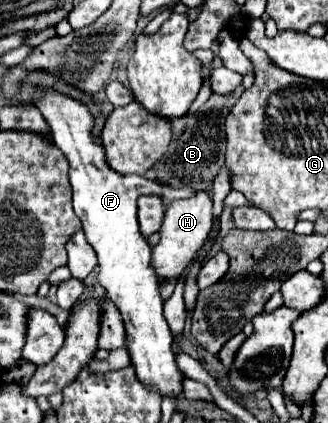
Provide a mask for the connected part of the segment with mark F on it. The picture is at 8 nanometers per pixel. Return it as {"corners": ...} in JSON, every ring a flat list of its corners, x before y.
{"corners":[[39,87,35,105,45,117,55,145,69,161,73,209,83,223,87,241,97,253,99,283,105,287,107,297,123,315,131,365,135,367,139,381,143,381,147,387,159,391,161,395,171,393,173,397,181,397,183,375,175,365,175,355,171,351,173,337,163,317,163,299,159,295,157,277,151,273,151,247,139,231,137,199,141,195,159,195,171,203,175,199,189,197,193,189,161,187,147,175,121,175,113,171,107,165,103,143,99,143,91,133,95,127,95,117,83,101]]}

